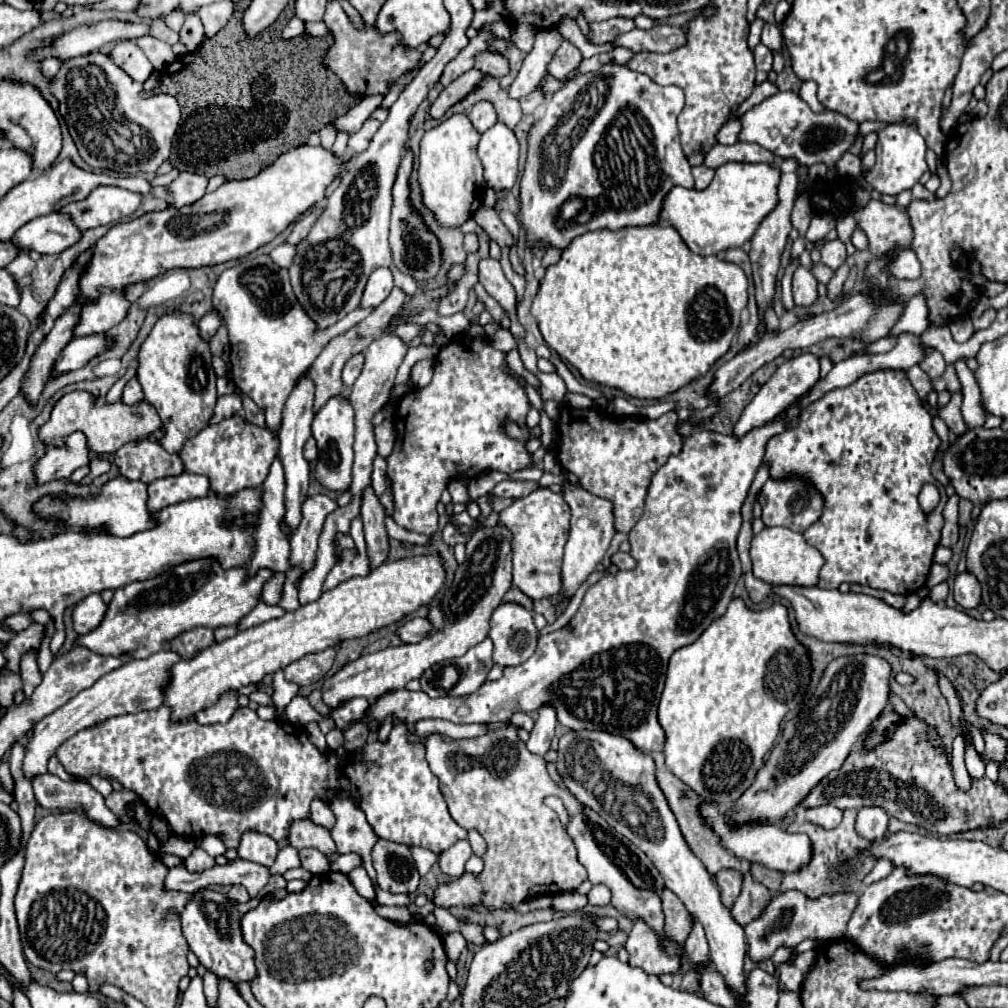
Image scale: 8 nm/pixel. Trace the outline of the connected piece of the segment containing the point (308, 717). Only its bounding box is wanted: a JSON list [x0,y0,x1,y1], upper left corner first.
[284,695,327,727]

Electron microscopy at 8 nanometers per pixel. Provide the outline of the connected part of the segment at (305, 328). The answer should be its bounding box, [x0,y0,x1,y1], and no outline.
[213,255,375,433]

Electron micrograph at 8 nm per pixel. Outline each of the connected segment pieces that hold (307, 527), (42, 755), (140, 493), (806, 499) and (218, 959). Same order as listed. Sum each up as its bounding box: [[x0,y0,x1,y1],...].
[[291,495,337,571],[23,649,181,779],[35,477,153,537],[757,475,823,531],[181,889,255,983]]

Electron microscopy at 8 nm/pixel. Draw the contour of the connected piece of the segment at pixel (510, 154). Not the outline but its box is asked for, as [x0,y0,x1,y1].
[477,121,519,189]

